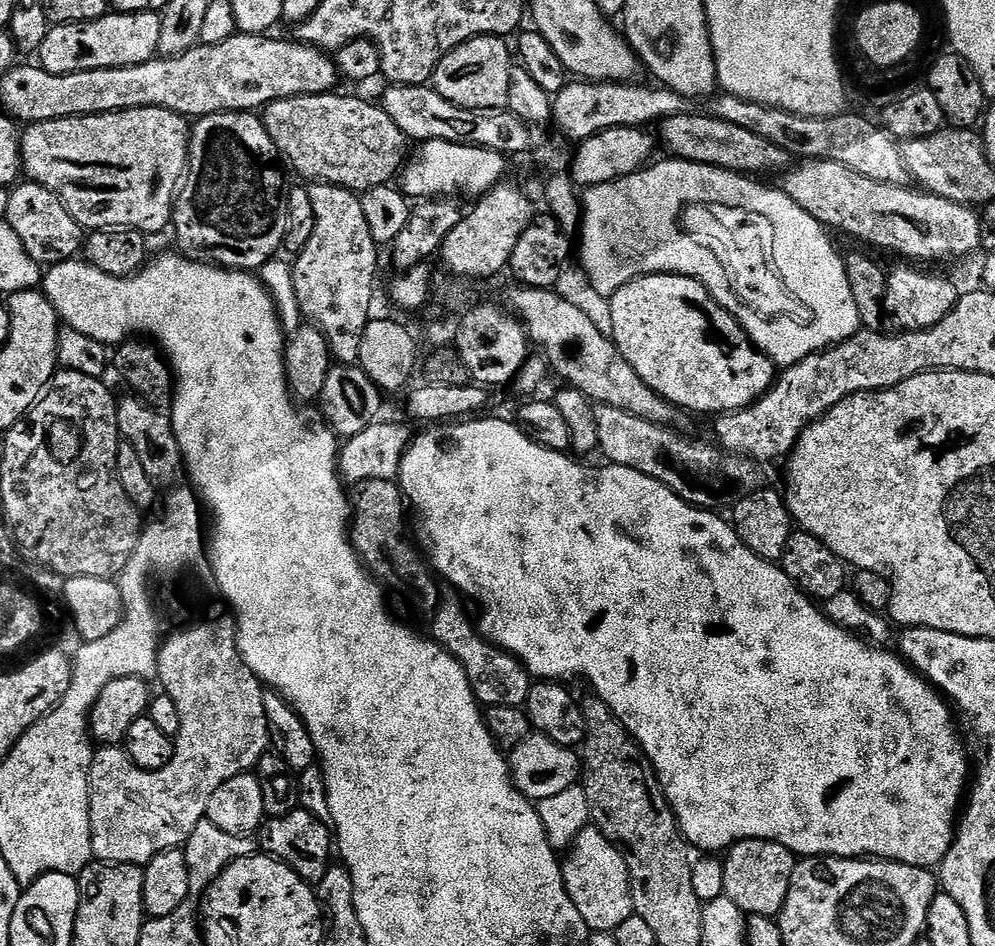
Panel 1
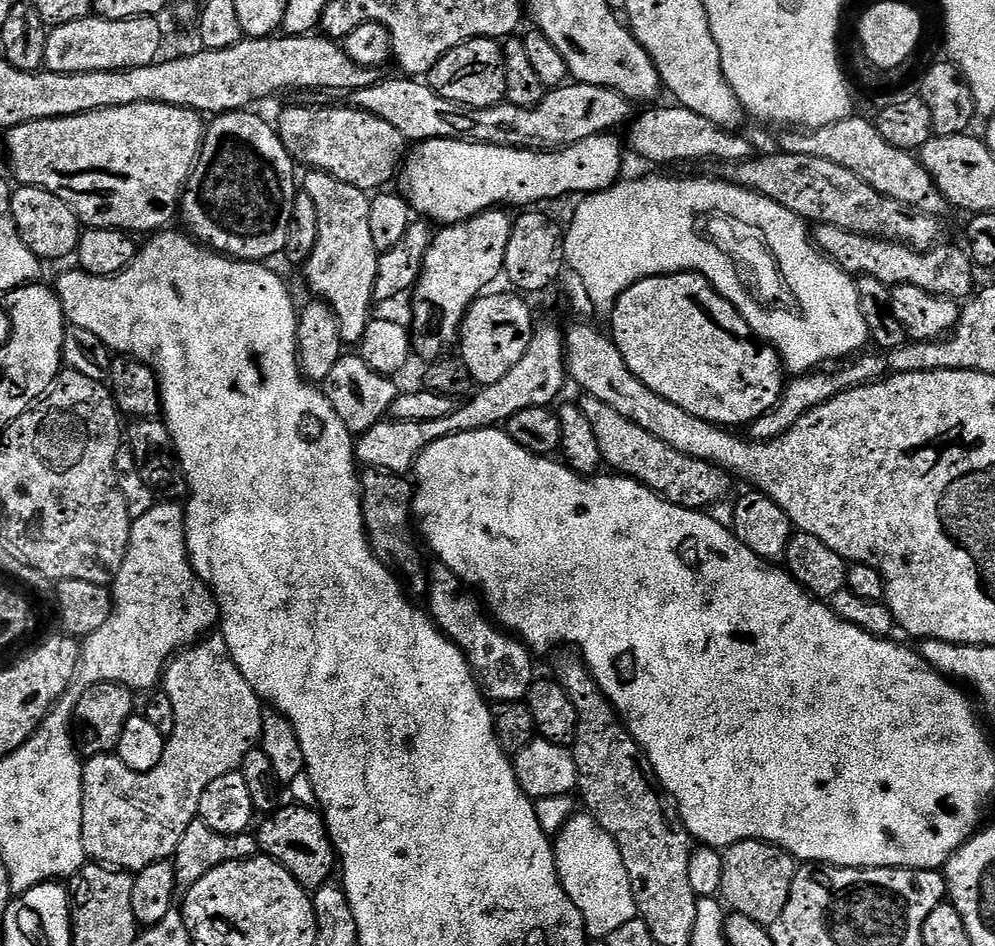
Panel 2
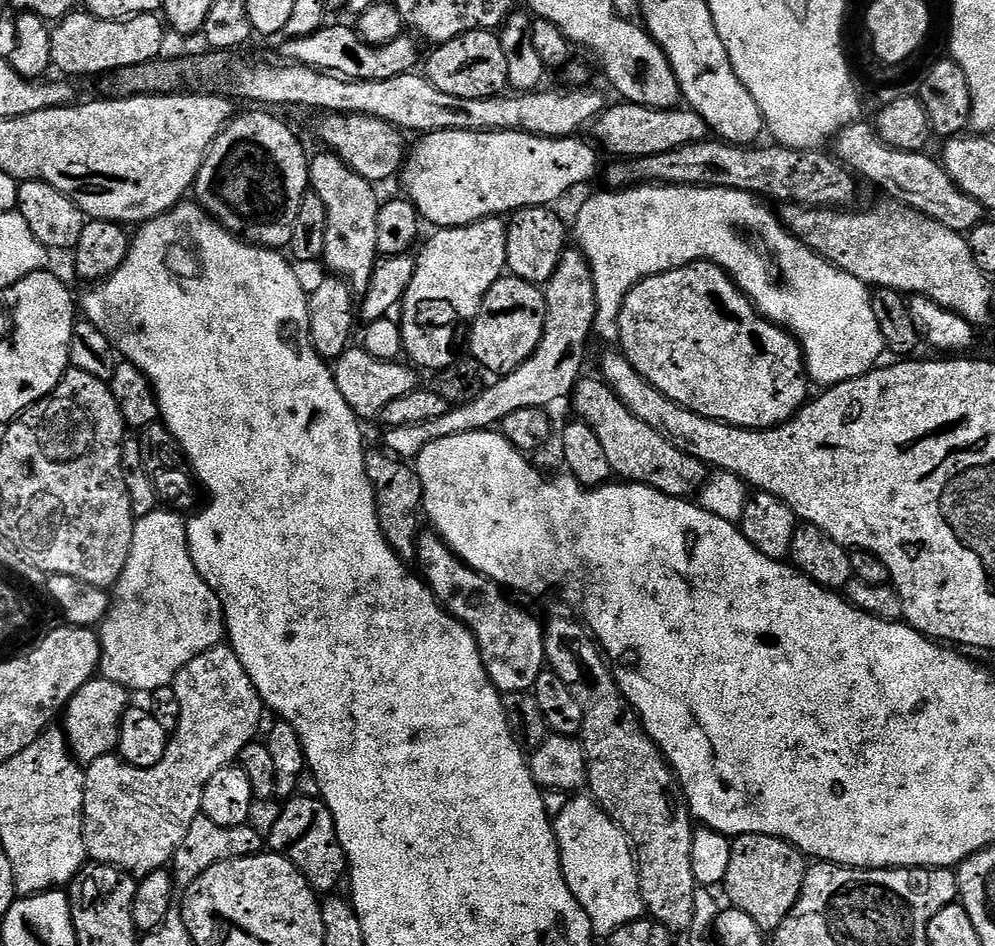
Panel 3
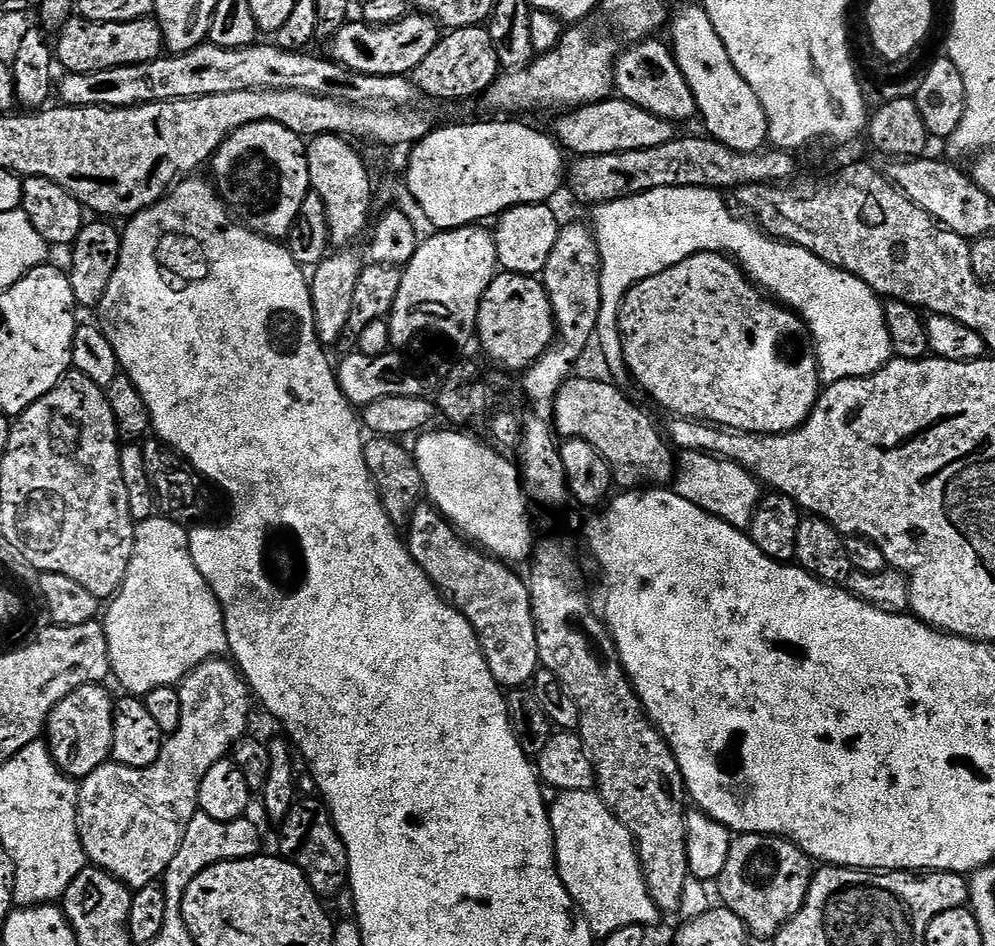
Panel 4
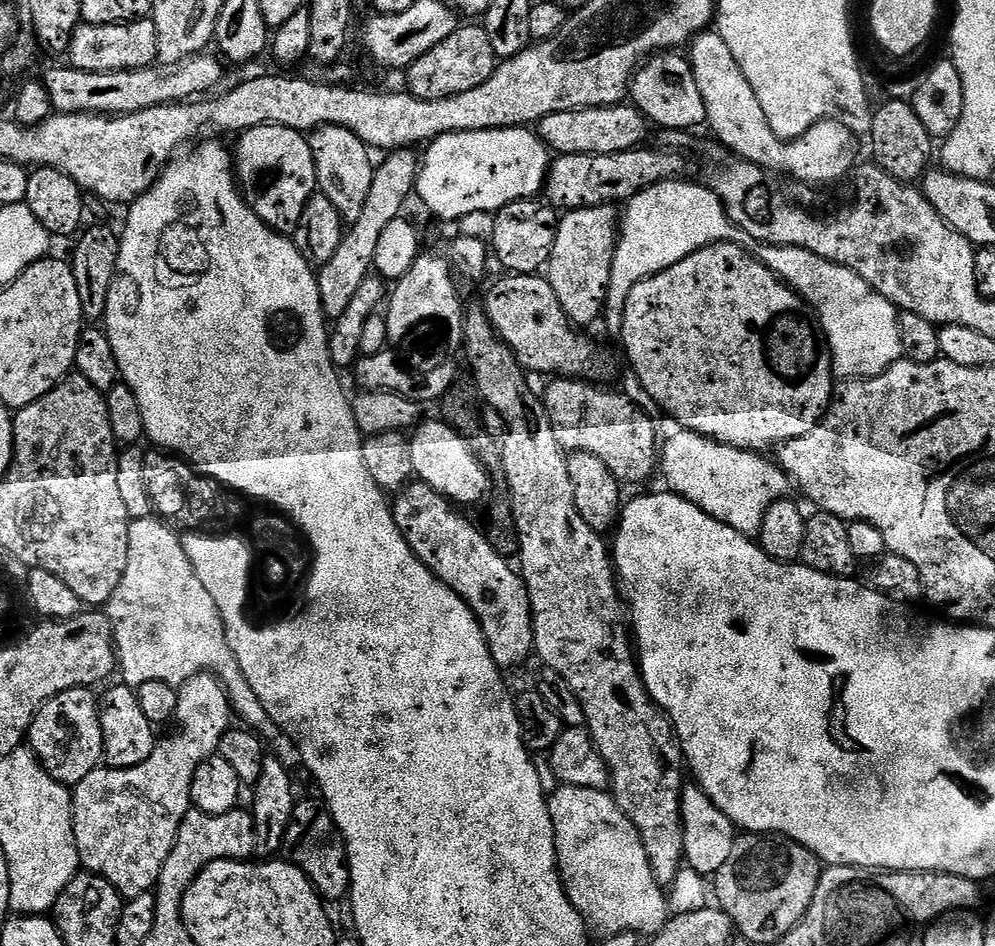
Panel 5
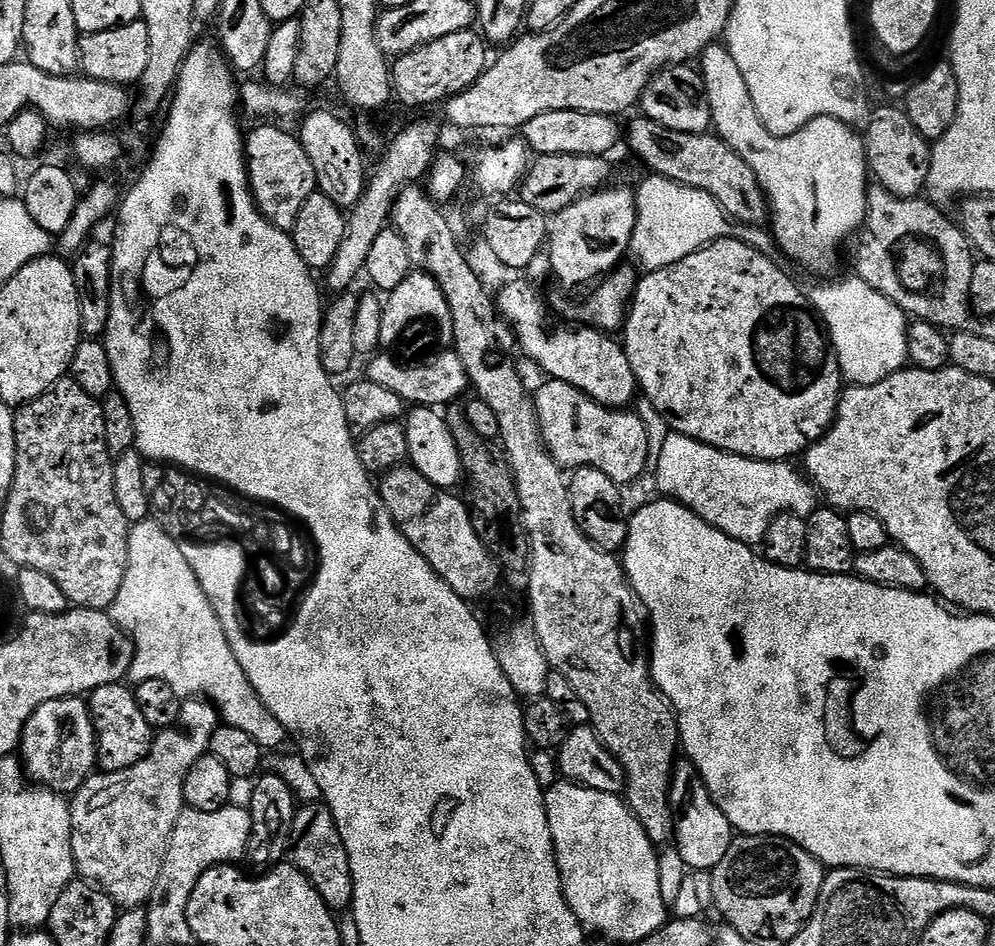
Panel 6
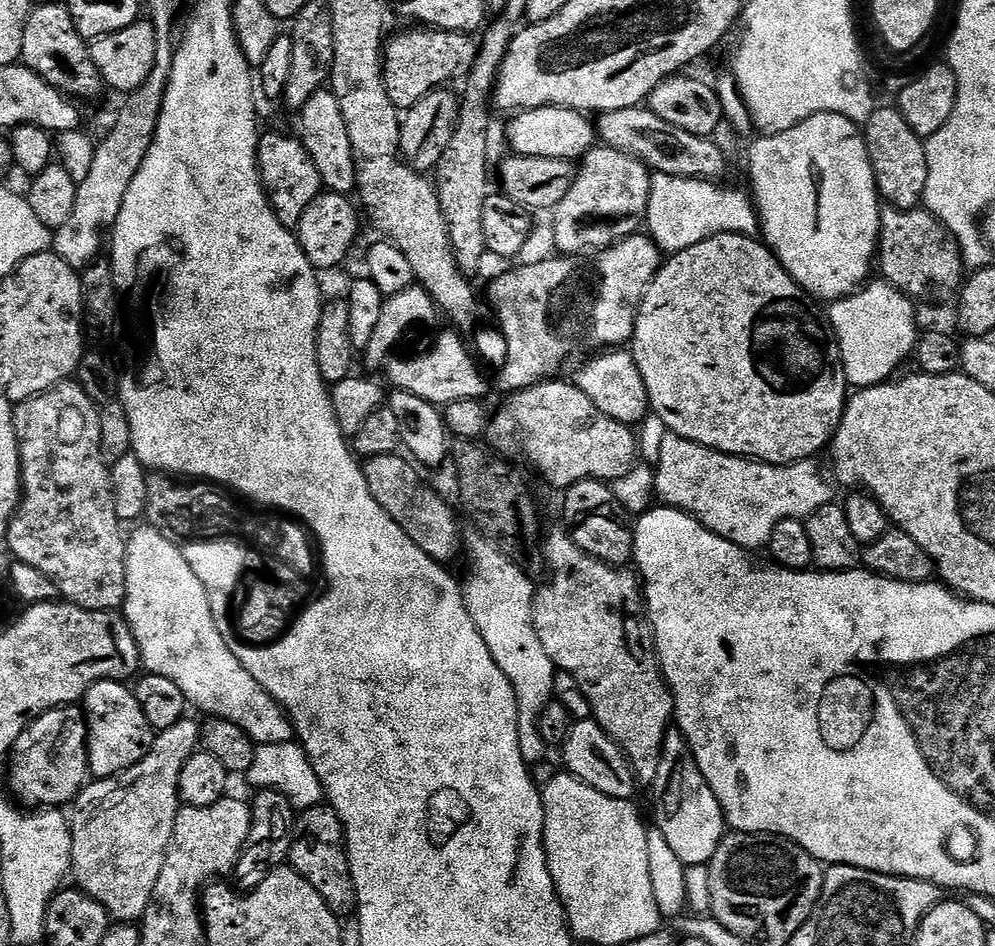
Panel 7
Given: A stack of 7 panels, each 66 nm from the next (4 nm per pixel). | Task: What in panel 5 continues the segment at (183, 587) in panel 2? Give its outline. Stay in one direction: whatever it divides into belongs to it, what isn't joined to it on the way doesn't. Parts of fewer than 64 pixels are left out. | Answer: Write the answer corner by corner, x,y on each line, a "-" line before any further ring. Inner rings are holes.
159,518
134,520
129,523
126,570
122,574
122,582
118,582
118,590
114,590
114,594
108,599
106,615
108,621
112,623
118,672
119,675
124,675
123,683
127,687
138,689
142,686
142,682
166,682
179,686
195,676
211,674
228,692
232,711
241,725
247,726
264,738
277,735
276,723
272,721
270,714
266,714
258,694
250,690
250,682
246,682
246,674
242,674
238,658
234,658
234,650
230,650
222,614
218,614
214,598
210,598
206,586
202,586
202,581
198,579
190,558
186,558
184,541
178,535
177,529

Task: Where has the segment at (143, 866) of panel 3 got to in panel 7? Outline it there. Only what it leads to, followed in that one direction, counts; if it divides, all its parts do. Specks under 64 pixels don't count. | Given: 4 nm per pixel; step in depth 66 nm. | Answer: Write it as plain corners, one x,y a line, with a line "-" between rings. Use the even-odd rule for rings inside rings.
191,718
179,720
165,732
159,733
151,750
142,758
142,762
119,772
105,780
93,779
74,801
76,813
71,813
72,825
72,870
75,883
80,891
90,898
102,902
109,917
116,922
143,921
146,910
152,901
154,890
158,886
158,874
166,862
168,848
172,845
174,822
181,810
180,779
182,766
201,747
202,728

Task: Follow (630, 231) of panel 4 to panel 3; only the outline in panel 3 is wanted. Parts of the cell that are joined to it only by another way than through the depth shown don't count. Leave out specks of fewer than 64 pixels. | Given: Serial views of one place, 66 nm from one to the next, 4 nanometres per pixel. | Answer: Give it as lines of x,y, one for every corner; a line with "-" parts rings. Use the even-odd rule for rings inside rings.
678,184
603,191
590,197
577,210
576,228
574,224
575,247
588,260
594,280
597,337
619,341
620,303
638,282
675,268
685,268
695,260
710,260
732,277
760,315
795,336
804,351
806,375
813,385
830,388
865,376
881,363
880,355
885,355
886,349
882,330
878,330
878,318
874,318
869,285
854,278
854,274
835,268
829,260
811,252
801,240
795,240
780,223
779,215
767,208
767,203
749,192
729,188
681,188

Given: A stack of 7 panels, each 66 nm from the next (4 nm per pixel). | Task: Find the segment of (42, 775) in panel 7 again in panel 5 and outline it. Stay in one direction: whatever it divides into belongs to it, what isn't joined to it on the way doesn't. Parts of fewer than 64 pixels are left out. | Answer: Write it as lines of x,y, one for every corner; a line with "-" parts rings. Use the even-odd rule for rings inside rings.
92,688
62,690
40,707
26,740
40,764
60,784
75,786
104,760
104,739
100,725
100,701

